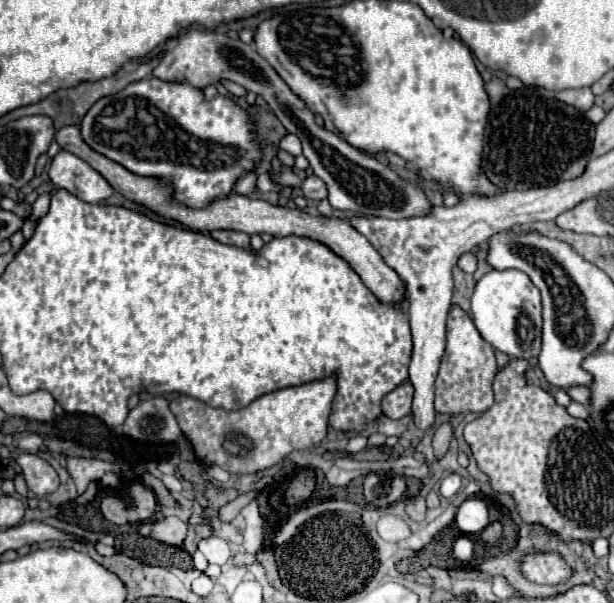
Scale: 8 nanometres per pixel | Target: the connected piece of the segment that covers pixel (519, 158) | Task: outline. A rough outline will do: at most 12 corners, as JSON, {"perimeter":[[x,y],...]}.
{"perimeter":[[496,76],[482,172],[528,190],[584,172],[594,124]]}

